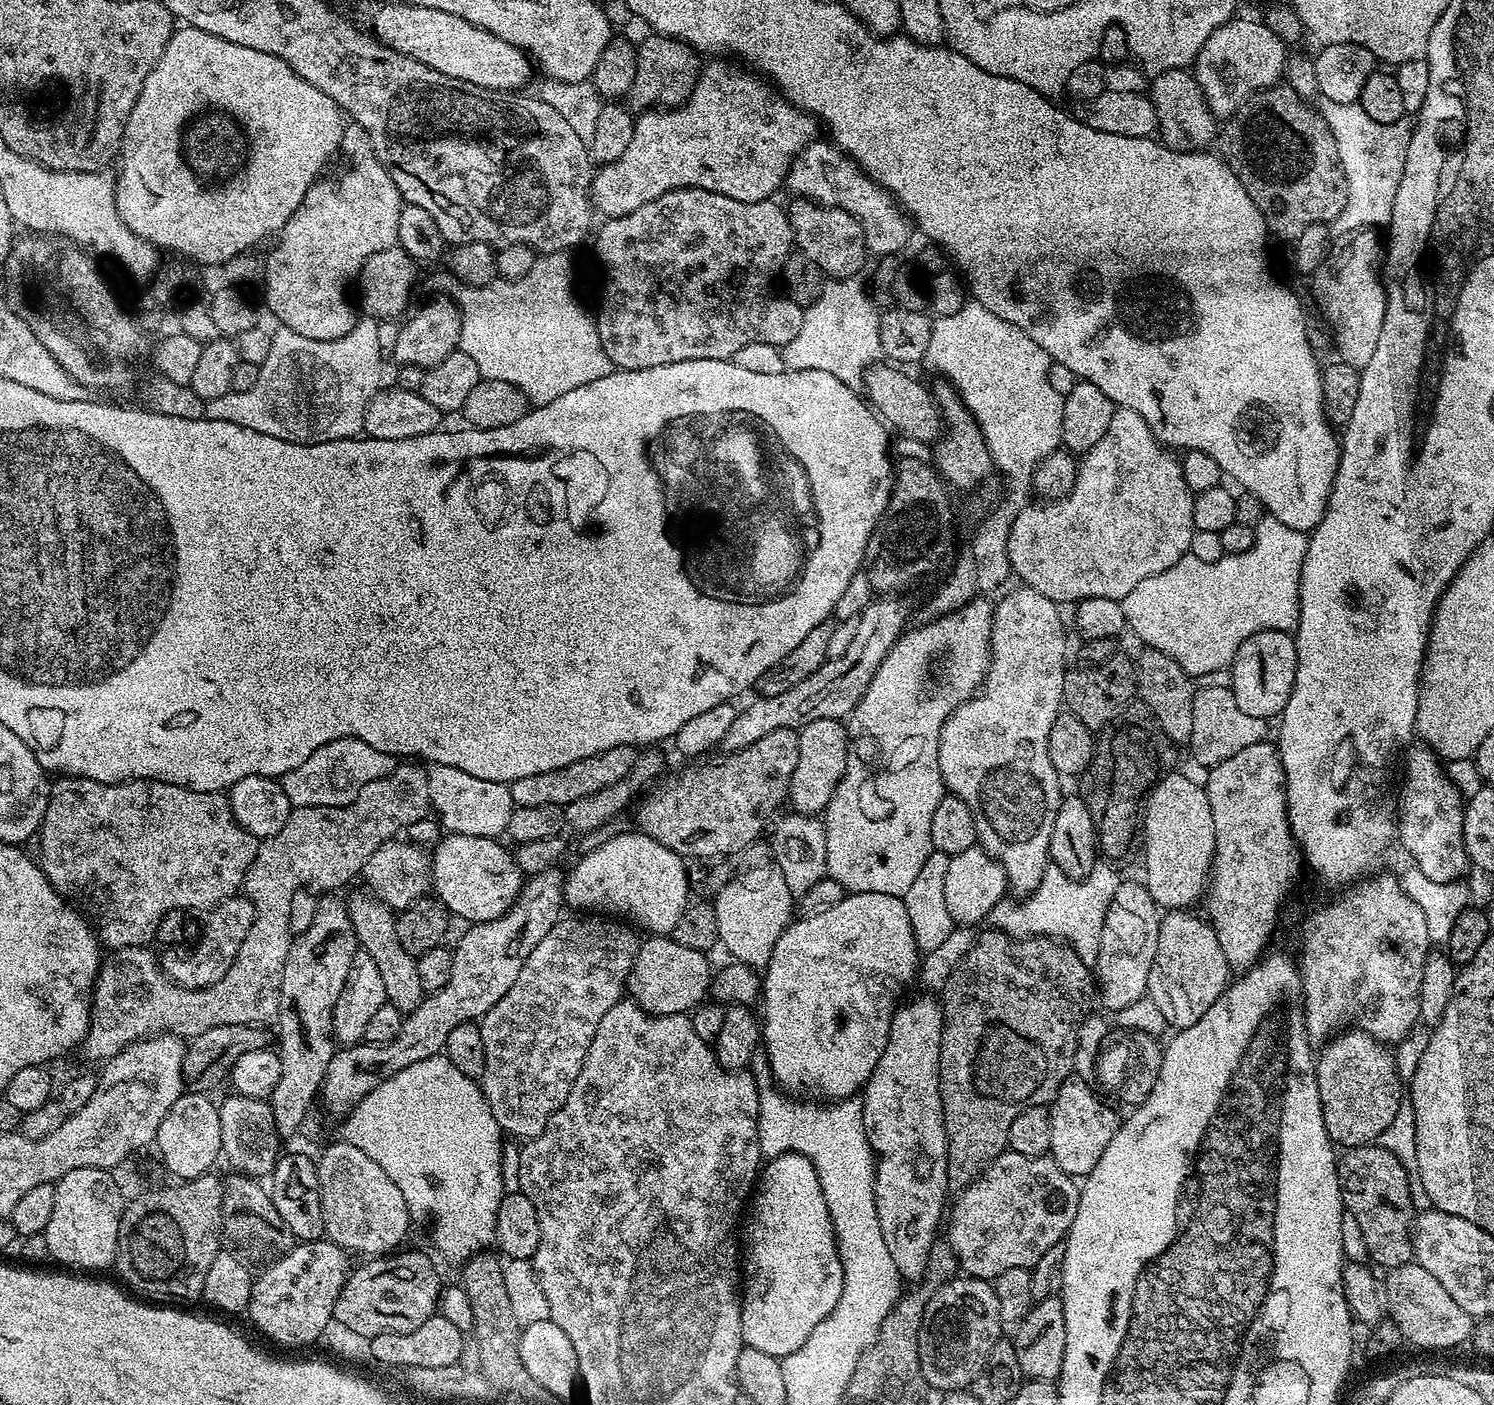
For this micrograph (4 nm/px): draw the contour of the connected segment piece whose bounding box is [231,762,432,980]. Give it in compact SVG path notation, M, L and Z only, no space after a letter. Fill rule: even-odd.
M400 762L388 777L378 778L364 786L361 792L349 805L341 808L334 806L306 806L305 808L293 808L286 826L278 830L278 834L266 836L260 840L260 849L256 855L255 862L244 879L242 889L243 895L254 902L256 907L256 948L252 944L242 942L244 952L238 950L236 956L252 956L252 964L244 964L240 960L240 966L234 962L231 968L236 968L240 976L256 976L256 980L276 980L276 972L272 972L272 960L280 960L284 953L284 918L290 914L290 903L288 903L288 892L299 892L301 890L340 890L347 880L352 880L361 875L368 861L368 856L378 850L387 840L393 839L397 834L403 833L410 826L410 822L418 822L423 816L429 815L432 807L429 787L427 785L428 773L419 763ZM260 960L268 960L268 968L260 968Z

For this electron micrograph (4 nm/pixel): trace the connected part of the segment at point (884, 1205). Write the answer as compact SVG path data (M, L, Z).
M924 996L909 1004L901 1003L892 1019L886 1050L882 1050L882 1058L878 1058L874 1074L870 1074L868 1083L862 1089L864 1129L872 1155L876 1158L874 1202L878 1210L878 1226L882 1226L882 1238L886 1238L886 1250L890 1250L890 1258L894 1258L898 1274L905 1281L912 1280L908 1282L924 1279L930 1250L937 1243L936 1231L939 1228L941 1231L946 1216L946 1201L950 1196L946 1174L948 1139L940 1097L940 1035L943 1029L944 1010L939 999L931 1000Z

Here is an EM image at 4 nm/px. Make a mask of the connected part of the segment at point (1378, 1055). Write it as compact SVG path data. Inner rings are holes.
M1359 1030L1342 1032L1333 1035L1321 1052L1319 1049L1315 1061L1326 1134L1333 1145L1347 1150L1377 1143L1382 1132L1394 1122L1402 1097L1402 1077L1397 1057L1392 1057L1393 1049L1389 1045Z

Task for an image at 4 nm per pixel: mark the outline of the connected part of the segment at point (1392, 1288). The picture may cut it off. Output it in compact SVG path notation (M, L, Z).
M1418 1263L1403 1264L1397 1268L1387 1269L1382 1280L1382 1304L1386 1309L1387 1319L1393 1320L1402 1330L1402 1338L1416 1348L1456 1348L1471 1337L1474 1327L1473 1317L1466 1314L1446 1294L1434 1274L1422 1270Z

